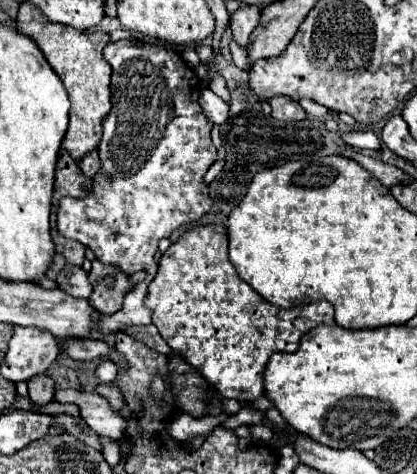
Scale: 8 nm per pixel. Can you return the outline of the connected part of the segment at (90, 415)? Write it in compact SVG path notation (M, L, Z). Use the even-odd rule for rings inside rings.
M75 389L57 390L54 401L76 404L82 411L81 418L99 436L107 436L113 440L121 440L125 436L125 428L127 428L125 418L119 412L115 412L111 404L97 392Z

